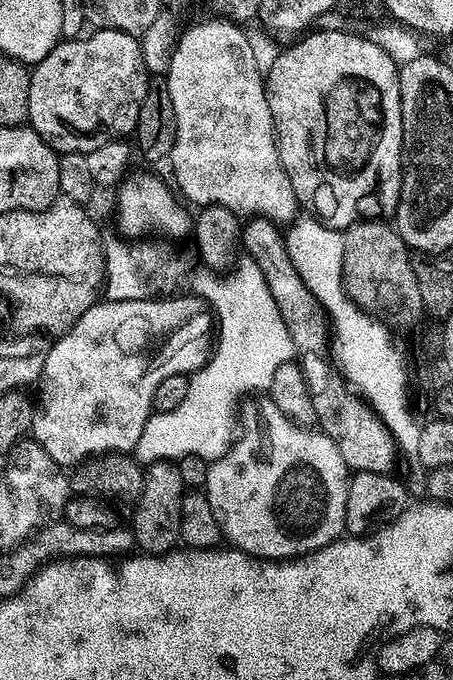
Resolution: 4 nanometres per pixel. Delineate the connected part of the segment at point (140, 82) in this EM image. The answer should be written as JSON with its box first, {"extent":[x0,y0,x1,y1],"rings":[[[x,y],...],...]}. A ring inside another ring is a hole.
{"extent":[28,30,150,154],"rings":[[[102,30],[79,40],[64,40],[42,62],[31,69],[28,124],[58,154],[87,153],[111,140],[128,138],[136,131],[138,110],[150,87],[150,75],[143,64],[140,41],[118,30]]]}

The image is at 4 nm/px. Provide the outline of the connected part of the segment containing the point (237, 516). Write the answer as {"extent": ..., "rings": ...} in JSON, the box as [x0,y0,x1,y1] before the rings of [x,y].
{"extent":[203,398,350,560],"rings":[[[260,398],[257,400],[260,400],[257,404],[252,404],[249,408],[247,405],[243,409],[242,431],[239,433],[238,439],[233,444],[232,449],[222,458],[209,463],[208,477],[204,483],[203,491],[206,493],[210,502],[210,510],[214,510],[214,518],[218,518],[221,537],[225,541],[229,540],[232,543],[229,545],[235,551],[244,552],[250,557],[261,560],[291,560],[293,556],[304,556],[307,552],[313,552],[327,544],[333,544],[335,540],[339,540],[345,535],[346,494],[348,493],[350,470],[346,466],[342,454],[338,454],[338,446],[326,433],[312,426],[293,423],[292,420],[286,418],[286,414],[282,414],[282,410],[278,410],[278,406],[274,406],[274,402],[270,398]]]}

